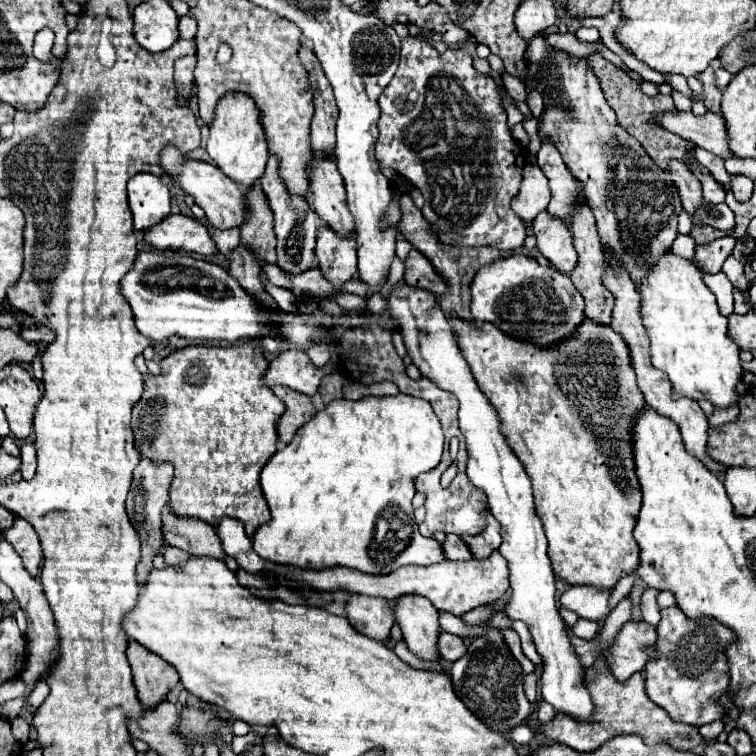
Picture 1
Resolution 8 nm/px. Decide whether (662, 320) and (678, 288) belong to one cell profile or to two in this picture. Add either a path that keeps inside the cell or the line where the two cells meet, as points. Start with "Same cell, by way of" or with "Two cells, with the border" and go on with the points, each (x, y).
Same cell, by way of (672, 304)

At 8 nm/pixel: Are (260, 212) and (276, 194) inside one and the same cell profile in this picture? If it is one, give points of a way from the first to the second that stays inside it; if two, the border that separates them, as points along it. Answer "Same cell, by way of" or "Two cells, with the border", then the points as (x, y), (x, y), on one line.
Two cells, with the border (258, 183), (263, 189), (273, 215), (273, 228), (277, 239), (276, 264)

